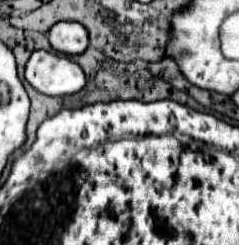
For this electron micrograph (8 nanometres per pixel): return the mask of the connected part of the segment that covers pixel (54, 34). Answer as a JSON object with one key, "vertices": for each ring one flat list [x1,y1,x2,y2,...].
{"vertices":[[60,21,48,31,48,41,52,49,66,53,66,55,78,55,88,47,88,33,80,23,66,23]]}

